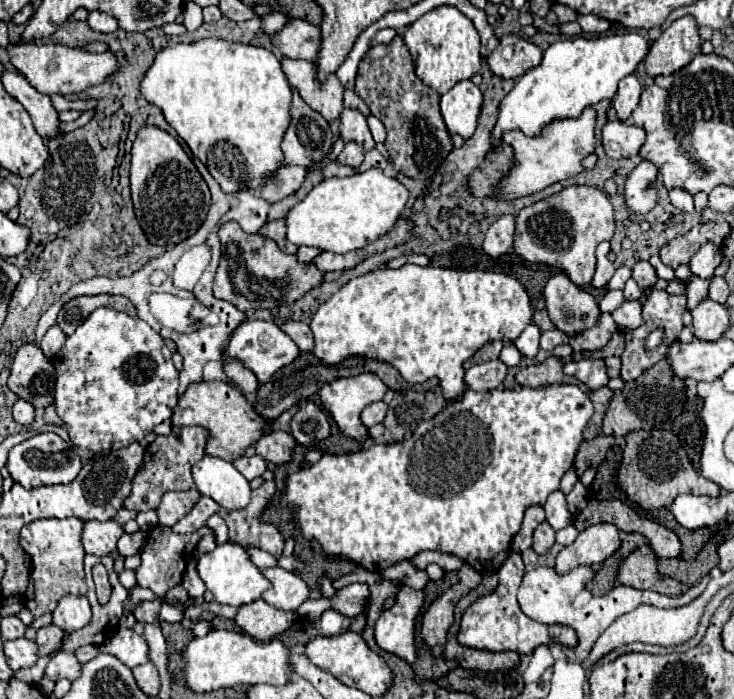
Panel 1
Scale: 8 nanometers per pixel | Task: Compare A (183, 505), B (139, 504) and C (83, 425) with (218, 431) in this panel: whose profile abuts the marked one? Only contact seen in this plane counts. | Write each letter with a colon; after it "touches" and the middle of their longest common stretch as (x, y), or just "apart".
A: apart
B: touches (202, 427)
C: touches (174, 408)

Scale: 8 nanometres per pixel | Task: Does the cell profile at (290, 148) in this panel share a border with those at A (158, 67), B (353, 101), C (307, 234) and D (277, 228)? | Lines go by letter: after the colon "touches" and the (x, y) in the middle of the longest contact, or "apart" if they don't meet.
A: touches (288, 127)
B: apart
C: apart
D: apart

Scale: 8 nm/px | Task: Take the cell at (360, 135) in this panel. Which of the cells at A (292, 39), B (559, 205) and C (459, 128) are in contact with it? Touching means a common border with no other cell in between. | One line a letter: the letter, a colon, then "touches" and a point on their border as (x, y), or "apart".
A: apart
B: apart
C: apart

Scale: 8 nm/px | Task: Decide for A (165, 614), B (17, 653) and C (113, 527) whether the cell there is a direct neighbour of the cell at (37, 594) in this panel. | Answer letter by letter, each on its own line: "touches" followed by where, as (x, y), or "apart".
A: apart
B: apart
C: touches (82, 540)

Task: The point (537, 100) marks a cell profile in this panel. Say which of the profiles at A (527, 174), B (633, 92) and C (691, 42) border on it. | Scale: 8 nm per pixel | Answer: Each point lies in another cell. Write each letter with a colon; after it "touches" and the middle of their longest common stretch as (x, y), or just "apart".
A: touches (545, 125)
B: touches (619, 81)
C: touches (647, 53)

